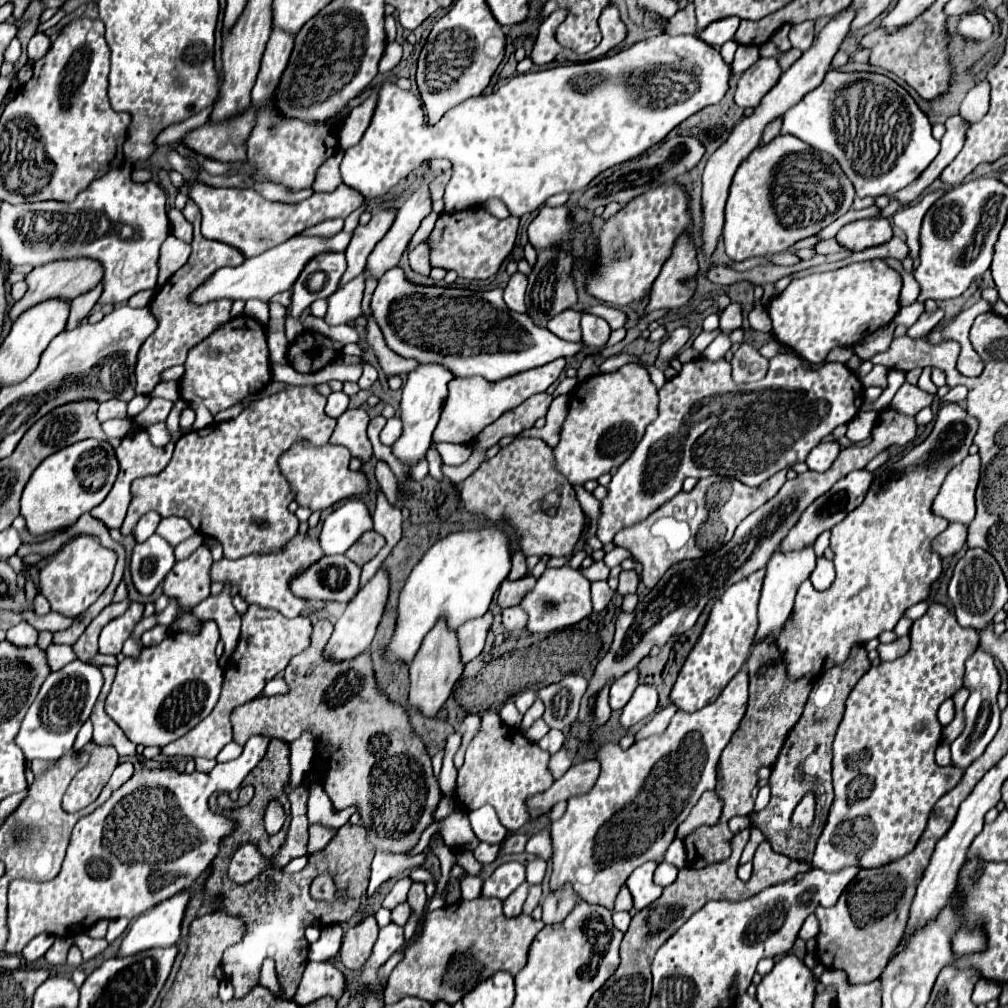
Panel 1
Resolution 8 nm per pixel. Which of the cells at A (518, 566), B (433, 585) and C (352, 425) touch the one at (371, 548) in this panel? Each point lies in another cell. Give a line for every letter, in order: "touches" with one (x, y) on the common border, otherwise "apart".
A: apart
B: apart
C: apart

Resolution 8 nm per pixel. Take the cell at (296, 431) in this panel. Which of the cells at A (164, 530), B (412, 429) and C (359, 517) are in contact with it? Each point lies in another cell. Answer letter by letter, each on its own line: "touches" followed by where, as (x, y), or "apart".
A: touches (183, 518)
B: apart
C: apart

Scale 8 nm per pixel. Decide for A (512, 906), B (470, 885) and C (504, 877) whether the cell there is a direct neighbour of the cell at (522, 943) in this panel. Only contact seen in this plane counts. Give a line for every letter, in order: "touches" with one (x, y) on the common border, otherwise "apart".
A: touches (505, 914)
B: touches (470, 899)
C: touches (491, 897)

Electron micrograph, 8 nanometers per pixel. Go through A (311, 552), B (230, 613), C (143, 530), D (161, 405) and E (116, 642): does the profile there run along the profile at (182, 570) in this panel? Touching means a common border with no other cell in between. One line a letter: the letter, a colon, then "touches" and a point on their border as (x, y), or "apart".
A: touches (209, 571)
B: touches (199, 603)
C: apart
D: apart
E: apart

